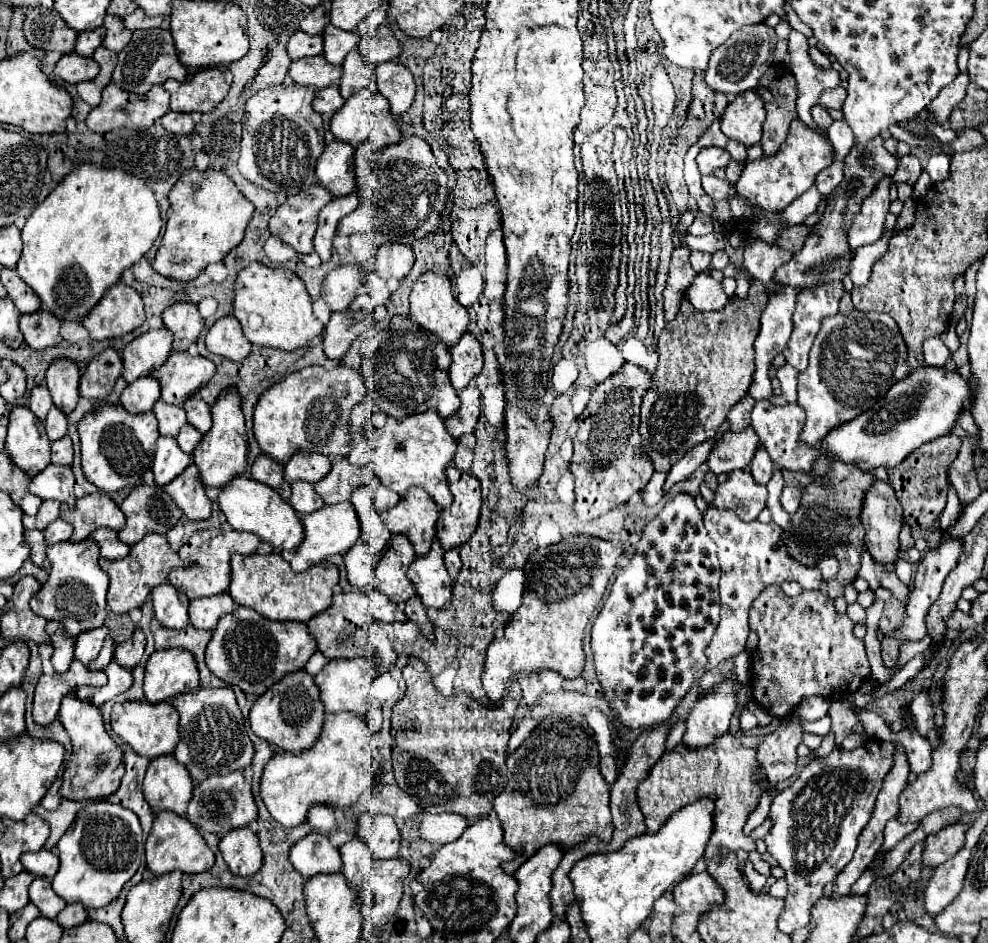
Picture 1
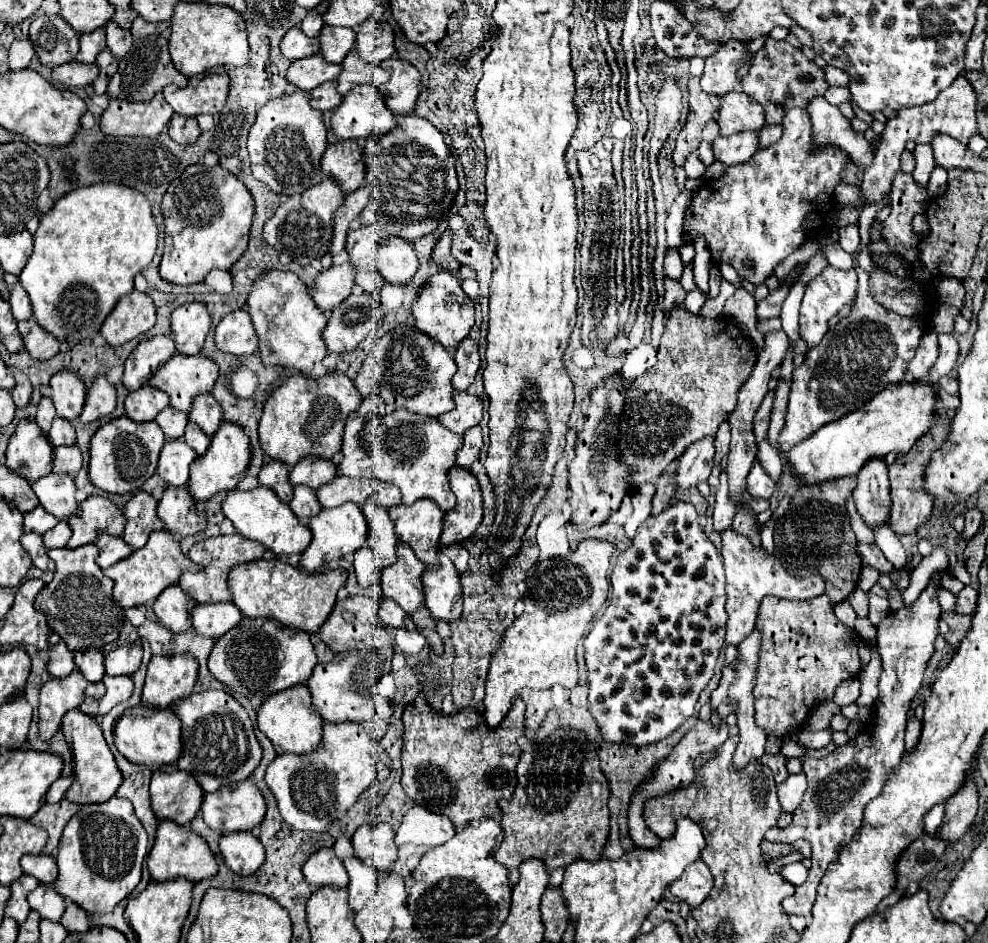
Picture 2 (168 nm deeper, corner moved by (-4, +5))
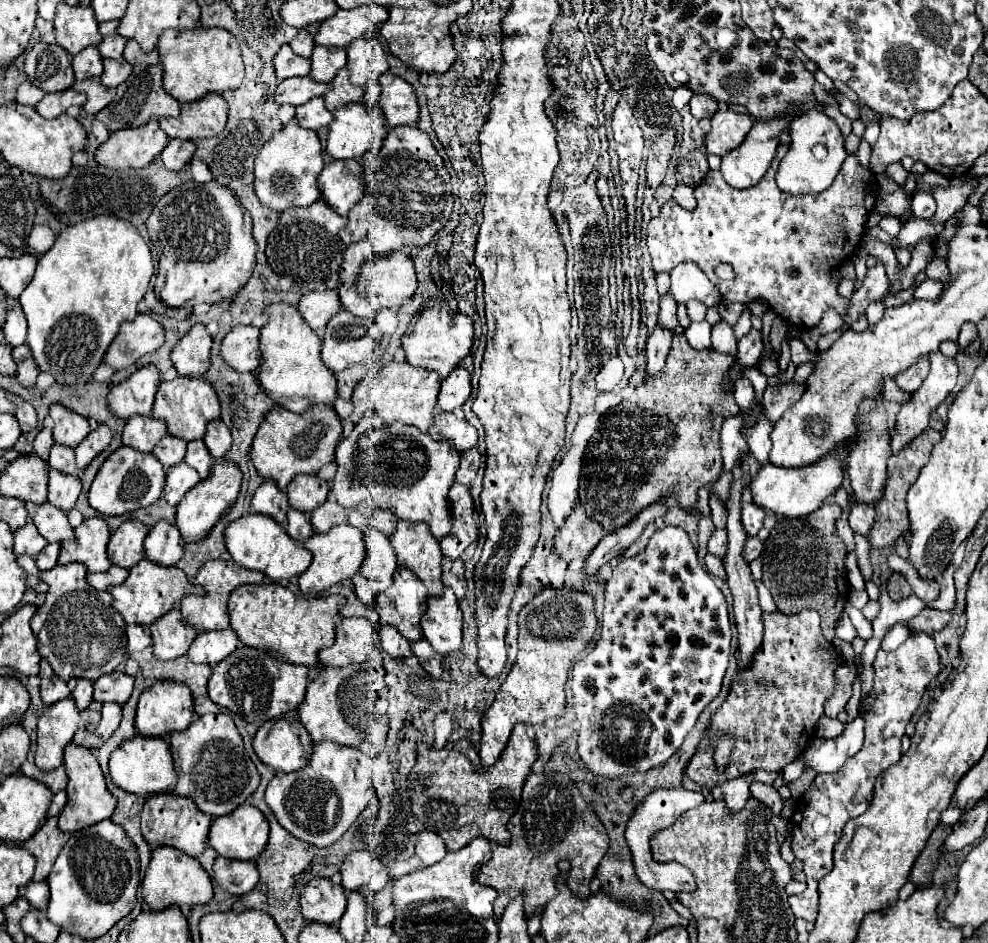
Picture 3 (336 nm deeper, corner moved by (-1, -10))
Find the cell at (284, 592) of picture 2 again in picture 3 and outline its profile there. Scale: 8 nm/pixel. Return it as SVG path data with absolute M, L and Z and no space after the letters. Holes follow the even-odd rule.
M246 584L236 588L230 596L230 628L236 632L244 646L258 648L290 664L312 668L318 664L318 650L334 644L334 616L342 610L344 604L344 596L306 600L294 596L288 588L280 584Z

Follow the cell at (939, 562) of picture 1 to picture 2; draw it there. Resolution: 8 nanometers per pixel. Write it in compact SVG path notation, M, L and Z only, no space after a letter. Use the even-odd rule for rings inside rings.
M941 571L933 573L933 581L921 591L913 605L905 605L893 613L889 613L881 625L877 627L877 647L883 659L883 673L879 677L879 697L873 703L875 713L879 715L877 725L871 725L869 731L861 731L855 741L849 741L843 747L837 747L823 759L805 759L803 771L807 775L807 791L803 795L801 805L793 813L793 821L785 829L773 829L765 833L767 841L773 843L795 843L797 839L807 839L811 843L811 869L809 877L803 885L795 889L795 895L783 901L783 909L787 915L811 915L811 907L817 895L817 885L825 875L825 869L837 861L841 849L853 839L857 829L861 827L861 817L865 805L881 795L885 787L887 775L897 769L901 757L905 753L903 735L907 723L909 703L921 687L923 671L927 661L933 655L935 637L939 633L939 615L941 605L937 599L937 589L941 581L937 577Z

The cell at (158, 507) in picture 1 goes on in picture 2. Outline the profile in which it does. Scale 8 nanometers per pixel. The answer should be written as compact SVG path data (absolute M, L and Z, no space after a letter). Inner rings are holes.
M147 491L133 495L123 507L123 515L127 517L123 539L131 545L131 549L141 549L147 543L151 531L165 529L157 517L157 499Z

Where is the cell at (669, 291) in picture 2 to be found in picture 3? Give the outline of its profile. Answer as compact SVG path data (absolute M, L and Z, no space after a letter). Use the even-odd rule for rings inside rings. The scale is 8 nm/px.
M656 326L656 330L652 332L652 336L648 338L648 344L646 344L646 356L648 356L646 376L656 376L664 368L670 344L672 344L672 332Z

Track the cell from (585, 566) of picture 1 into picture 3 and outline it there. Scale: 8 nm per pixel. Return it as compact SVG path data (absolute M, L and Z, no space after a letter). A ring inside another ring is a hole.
M546 588L520 610L518 626L518 660L508 672L506 682L500 686L494 704L482 718L482 766L492 766L500 758L516 722L536 726L544 724L548 718L560 718L564 714L564 684L568 670L586 650L596 632L594 598L586 592L554 592Z

